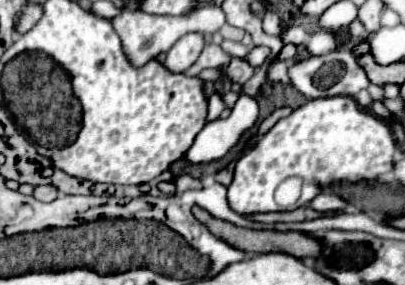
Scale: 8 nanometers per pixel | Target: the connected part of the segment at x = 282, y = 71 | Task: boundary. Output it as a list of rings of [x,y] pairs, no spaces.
[[[274,62],[268,70],[266,70],[266,78],[272,82],[282,82],[288,84],[288,74],[286,74],[286,62]]]

